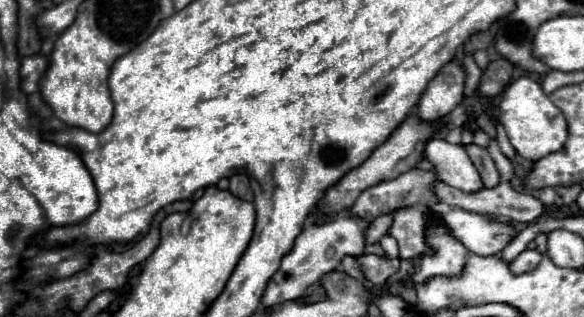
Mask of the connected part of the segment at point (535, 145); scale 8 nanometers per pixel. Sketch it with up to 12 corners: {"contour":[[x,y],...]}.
{"contour":[[530,77],[504,89],[498,119],[532,163],[562,149],[562,111]]}

